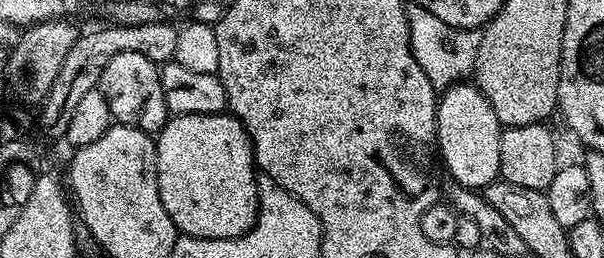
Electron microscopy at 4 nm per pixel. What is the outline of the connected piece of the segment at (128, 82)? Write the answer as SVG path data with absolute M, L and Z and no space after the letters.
M121 52L104 66L100 91L108 102L111 117L119 124L132 124L142 132L157 134L166 125L168 113L162 89L162 73L144 54Z

